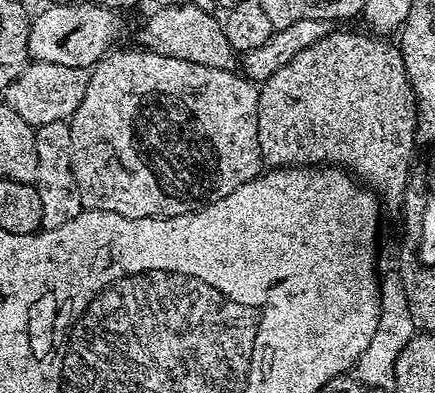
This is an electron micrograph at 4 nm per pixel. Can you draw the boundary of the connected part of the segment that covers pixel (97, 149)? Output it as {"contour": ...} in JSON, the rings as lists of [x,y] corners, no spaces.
{"contour":[[[114,48],[92,66],[87,91],[83,95],[83,103],[79,103],[79,107],[68,120],[71,131],[71,171],[79,187],[82,206],[95,211],[111,211],[127,219],[174,217],[184,213],[194,213],[195,210],[209,205],[215,199],[223,199],[223,195],[231,195],[235,187],[243,187],[243,183],[255,180],[263,169],[259,147],[258,86],[237,71],[216,70],[215,67],[207,67],[200,63],[155,54],[146,48],[134,48],[127,50],[126,53]]]}

